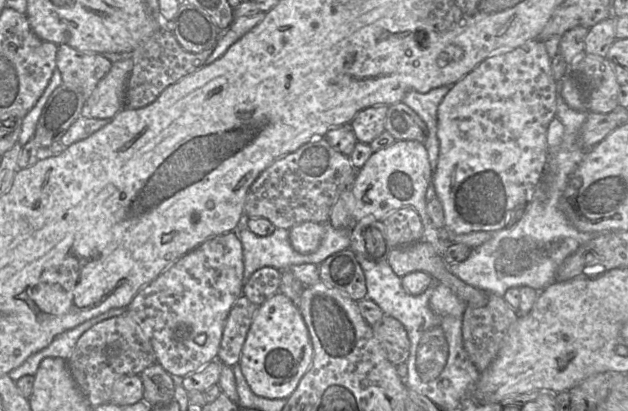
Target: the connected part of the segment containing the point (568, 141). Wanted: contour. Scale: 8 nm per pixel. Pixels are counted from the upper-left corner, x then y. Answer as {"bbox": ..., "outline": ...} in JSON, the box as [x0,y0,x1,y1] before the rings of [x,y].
{"bbox":[447,81,600,298],"outline":[[[557,81],[556,117],[565,127],[562,145],[548,160],[543,179],[523,216],[513,226],[494,232],[488,241],[471,248],[464,261],[447,264],[448,271],[464,283],[502,298],[509,288],[543,290],[555,281],[558,268],[568,256],[600,234],[578,231],[560,209],[561,196],[587,153],[580,145],[580,133],[589,113],[570,108],[560,93],[560,84]]]}

